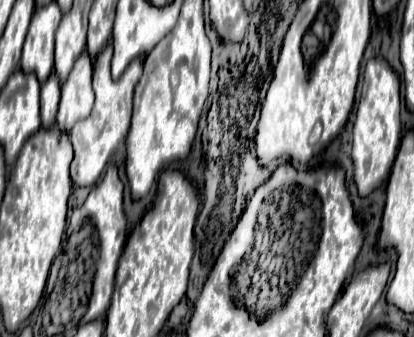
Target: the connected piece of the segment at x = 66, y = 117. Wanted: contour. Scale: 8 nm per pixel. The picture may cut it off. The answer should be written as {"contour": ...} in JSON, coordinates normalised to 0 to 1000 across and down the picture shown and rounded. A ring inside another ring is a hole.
{"contour":[[[200,148],[200,166],[191,166],[191,178],[181,178],[171,202],[171,226],[147,249],[138,374],[152,392],[167,392],[181,362],[210,350],[220,332],[220,315],[225,315],[220,202],[225,202],[225,184],[210,148]]]}

